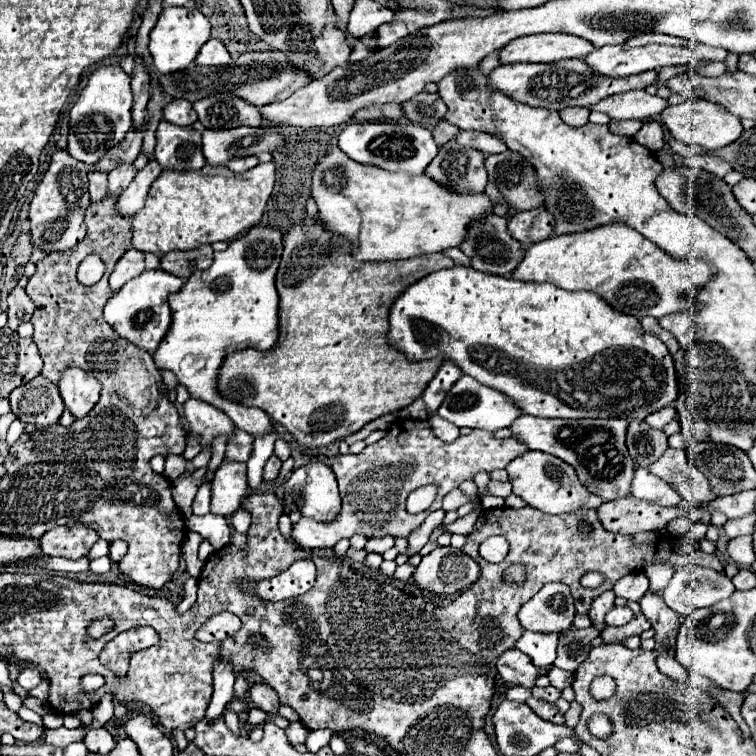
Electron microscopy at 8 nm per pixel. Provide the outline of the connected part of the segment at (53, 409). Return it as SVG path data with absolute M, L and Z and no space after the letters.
M36 376L28 384L14 388L10 392L10 406L18 420L34 426L58 422L64 410L58 386L44 376Z

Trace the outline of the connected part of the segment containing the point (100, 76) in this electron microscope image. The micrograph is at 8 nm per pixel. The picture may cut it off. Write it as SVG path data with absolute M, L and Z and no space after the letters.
M100 66L88 78L78 102L70 110L70 132L68 146L72 158L92 166L96 164L112 146L124 140L126 132L132 128L132 90L130 76L120 66Z

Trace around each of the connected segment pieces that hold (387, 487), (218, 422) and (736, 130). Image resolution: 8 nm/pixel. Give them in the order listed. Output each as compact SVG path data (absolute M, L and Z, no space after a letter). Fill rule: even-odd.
M402 418L388 428L386 436L372 446L366 446L360 454L339 454L332 462L332 470L336 474L340 492L342 492L342 510L330 522L316 522L308 518L300 518L292 524L294 540L332 540L336 538L352 538L354 534L372 536L394 536L408 538L414 528L418 528L426 516L438 508L442 508L442 498L458 488L460 482L472 480L476 472L492 472L496 468L506 468L516 456L528 452L528 446L516 438L498 440L494 434L484 430L472 430L468 436L458 436L452 444L442 442L434 432L428 420L412 420ZM434 484L438 486L436 500L432 508L420 514L406 512L406 498L412 490Z
M188 398L188 402L184 404L184 416L190 424L190 432L202 436L204 448L210 446L212 438L216 438L218 434L230 436L230 432L234 430L232 420L222 410L196 398Z
M692 98L676 106L668 106L662 112L662 122L670 130L670 134L684 142L690 148L706 148L706 150L720 150L728 144L732 144L742 134L740 118L730 114L724 106L718 106L714 102L708 102L704 98Z

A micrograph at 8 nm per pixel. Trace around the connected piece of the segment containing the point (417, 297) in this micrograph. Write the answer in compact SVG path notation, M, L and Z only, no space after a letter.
M454 266L448 270L440 270L434 274L428 274L426 278L412 284L400 298L394 302L390 310L390 342L404 352L410 360L426 360L434 356L444 356L446 360L456 362L464 374L476 378L480 384L486 384L490 388L496 388L510 396L518 408L526 414L540 416L540 418L626 418L626 420L644 420L648 414L670 406L676 400L676 372L674 372L674 360L664 346L664 342L658 340L658 336L650 332L640 330L640 320L622 312L616 312L604 298L600 298L594 292L578 290L568 292L554 284L538 284L538 282L518 282L514 278L484 274L474 268L466 266Z

